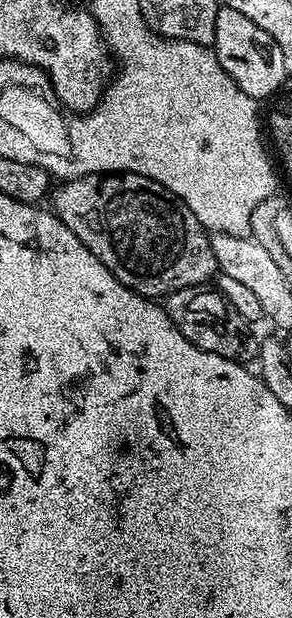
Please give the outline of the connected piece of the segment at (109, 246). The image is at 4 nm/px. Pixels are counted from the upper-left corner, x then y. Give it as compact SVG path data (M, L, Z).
M121 171L116 175L74 177L58 185L61 186L58 189L56 186L51 193L51 202L53 201L51 211L66 227L71 231L75 231L75 239L79 239L79 243L83 243L83 247L87 247L87 251L91 251L91 255L95 255L95 259L99 259L103 263L103 267L107 267L107 271L111 271L115 275L115 279L119 279L119 283L123 283L128 289L133 289L143 297L161 299L183 288L204 286L218 276L219 270L210 234L207 232L205 226L199 223L199 219L195 219L195 215L190 209L181 202L181 198L174 195L166 185L160 185L160 183L152 181L149 177L128 171Z

